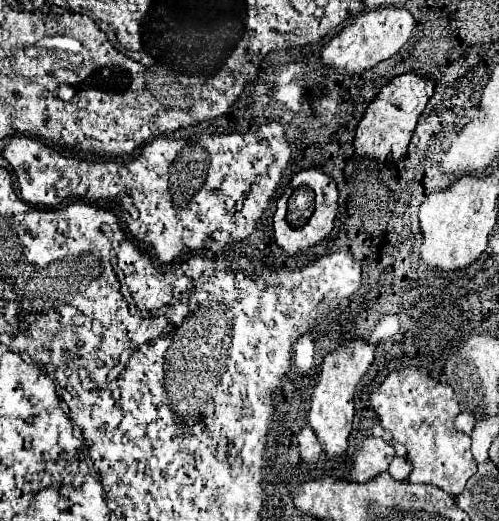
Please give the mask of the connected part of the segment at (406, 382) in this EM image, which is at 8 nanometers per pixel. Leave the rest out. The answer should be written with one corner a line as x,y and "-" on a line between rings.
402,368
400,372
390,372
380,388
372,392
370,406
376,410
382,428
406,448
406,458
414,466
408,482
434,484
450,496
464,490
466,480
476,472
476,460
470,454
470,436
454,430
454,416
460,406
448,384
424,376
418,368

